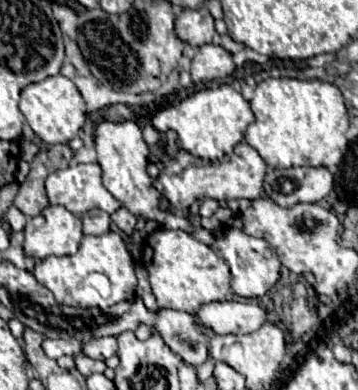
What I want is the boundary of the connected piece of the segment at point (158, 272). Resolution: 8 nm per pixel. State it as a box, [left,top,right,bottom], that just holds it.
[142,229,230,313]

